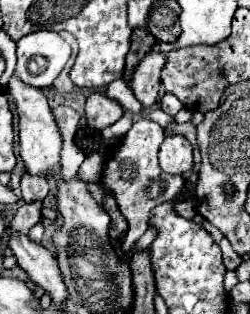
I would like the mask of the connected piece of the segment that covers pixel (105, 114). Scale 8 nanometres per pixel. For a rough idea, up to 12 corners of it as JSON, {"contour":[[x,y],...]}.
{"contour":[[102,92],[86,100],[86,122],[94,130],[114,124],[124,110]]}

